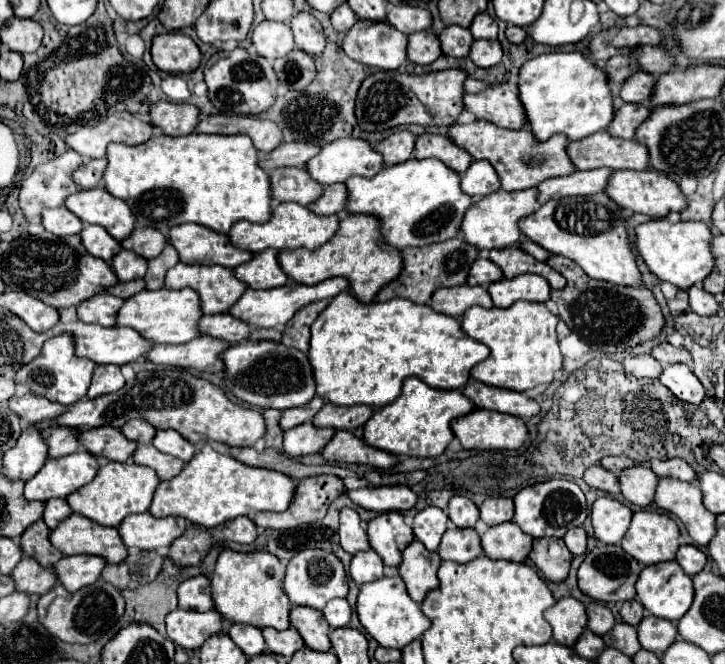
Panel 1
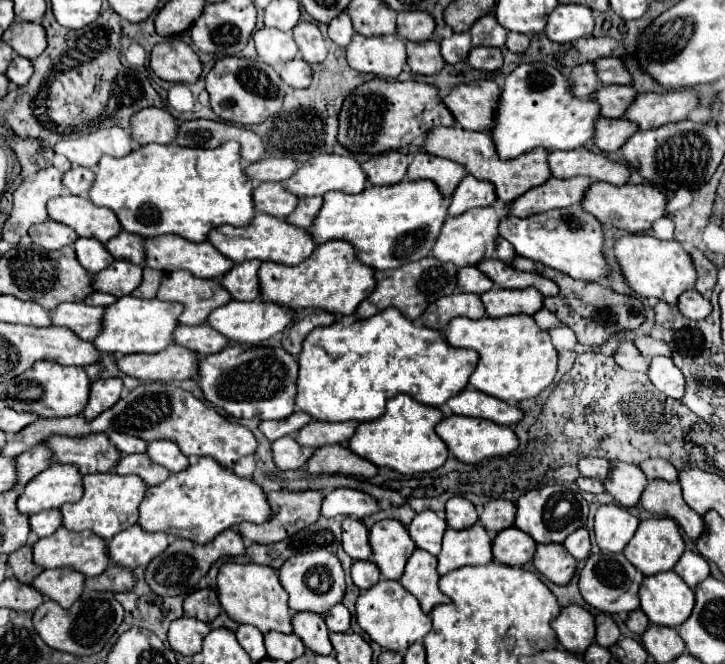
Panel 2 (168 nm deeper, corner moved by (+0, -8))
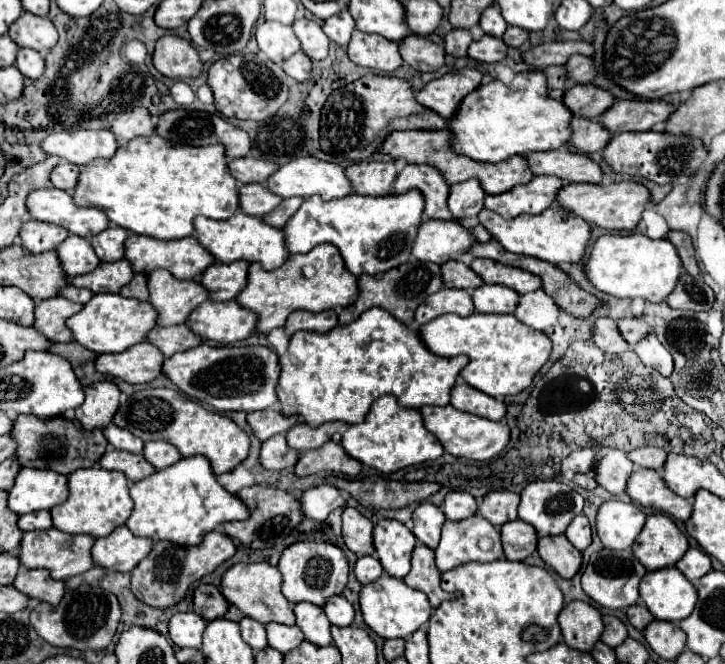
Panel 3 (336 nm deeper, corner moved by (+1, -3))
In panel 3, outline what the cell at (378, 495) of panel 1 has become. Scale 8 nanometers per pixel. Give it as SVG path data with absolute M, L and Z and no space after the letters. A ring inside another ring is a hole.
M319 485L301 493L301 507L305 517L315 521L325 521L333 509L345 505L347 505L345 497L333 485Z

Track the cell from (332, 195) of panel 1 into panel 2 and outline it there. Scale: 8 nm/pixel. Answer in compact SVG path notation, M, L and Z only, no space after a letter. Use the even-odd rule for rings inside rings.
M298 200L296 210L290 216L286 216L286 222L308 230L314 216L318 214L318 208L322 208L322 200Z

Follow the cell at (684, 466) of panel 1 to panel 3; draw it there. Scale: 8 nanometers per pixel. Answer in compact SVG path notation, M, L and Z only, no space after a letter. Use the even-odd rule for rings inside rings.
M643 447L643 449L631 451L627 457L629 457L635 465L639 465L639 467L661 471L661 467L665 465L667 453L665 453L663 449L657 449L657 447Z

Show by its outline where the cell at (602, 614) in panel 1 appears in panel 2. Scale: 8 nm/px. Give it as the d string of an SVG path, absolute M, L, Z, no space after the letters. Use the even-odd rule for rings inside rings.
M598 614L596 616L596 642L604 648L614 646L620 640L620 628L612 620L610 614Z

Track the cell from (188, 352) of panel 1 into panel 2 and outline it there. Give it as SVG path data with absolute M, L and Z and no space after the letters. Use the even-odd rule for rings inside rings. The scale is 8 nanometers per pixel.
M170 344L168 348L154 354L120 356L116 360L116 366L122 374L128 374L136 380L172 382L172 380L194 378L196 362L198 356L194 356L194 352L186 352L186 348Z

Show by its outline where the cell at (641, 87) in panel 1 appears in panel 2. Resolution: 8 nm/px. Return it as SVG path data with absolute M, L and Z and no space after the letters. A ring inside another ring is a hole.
M600 86L592 100L600 106L600 116L604 118L622 118L624 110L632 104L636 90L632 86Z

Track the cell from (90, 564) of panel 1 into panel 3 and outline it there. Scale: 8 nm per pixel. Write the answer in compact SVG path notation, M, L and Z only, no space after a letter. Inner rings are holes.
M23 569L15 583L13 583L19 591L27 593L33 599L39 601L47 601L47 603L61 603L63 595L65 595L65 583L63 581L55 581L49 571L45 569Z

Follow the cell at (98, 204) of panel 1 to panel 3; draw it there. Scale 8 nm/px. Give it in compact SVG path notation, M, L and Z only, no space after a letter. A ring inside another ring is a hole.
M39 189L27 197L27 207L33 219L55 223L79 237L89 237L105 231L109 219L95 207L77 207L73 197L61 189Z

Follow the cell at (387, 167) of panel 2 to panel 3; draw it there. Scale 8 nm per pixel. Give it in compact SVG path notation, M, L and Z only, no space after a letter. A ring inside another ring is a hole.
M395 159L389 161L361 161L345 169L347 177L353 183L355 193L361 195L385 195L393 191L397 177Z

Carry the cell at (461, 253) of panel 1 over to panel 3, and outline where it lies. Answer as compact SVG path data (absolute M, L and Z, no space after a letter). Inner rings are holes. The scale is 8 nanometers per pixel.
M409 259L407 263L403 263L401 267L395 267L393 271L385 271L381 275L361 275L359 277L359 299L357 305L349 305L341 311L341 325L355 321L363 311L371 309L371 307L381 307L385 311L389 311L395 319L399 319L405 325L413 323L413 315L415 309L421 301L425 301L429 295L437 293L443 287L443 279L441 279L441 267L437 263L421 263L417 259Z

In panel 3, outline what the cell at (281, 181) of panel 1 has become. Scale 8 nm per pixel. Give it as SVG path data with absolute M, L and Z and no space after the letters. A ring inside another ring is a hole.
M253 183L239 187L239 203L245 213L263 217L281 203L281 197L273 195L273 191L269 191L265 185Z

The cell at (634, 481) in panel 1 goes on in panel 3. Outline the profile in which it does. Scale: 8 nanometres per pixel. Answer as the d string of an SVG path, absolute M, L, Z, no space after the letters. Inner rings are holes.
M601 447L597 451L595 463L595 479L601 487L605 487L613 495L625 493L629 475L633 473L633 461L619 449Z

